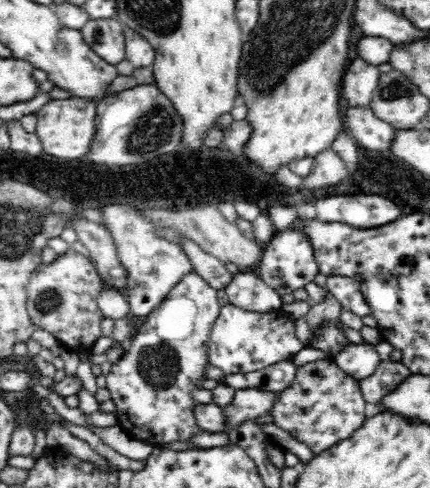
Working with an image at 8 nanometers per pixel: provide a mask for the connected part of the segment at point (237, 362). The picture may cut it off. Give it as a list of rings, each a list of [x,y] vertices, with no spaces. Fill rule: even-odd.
[[[230,302],[229,305],[220,306],[220,314],[214,320],[206,342],[209,365],[226,374],[246,374],[291,360],[296,352],[305,347],[296,336],[294,327],[294,322],[281,312],[254,312],[238,308]]]

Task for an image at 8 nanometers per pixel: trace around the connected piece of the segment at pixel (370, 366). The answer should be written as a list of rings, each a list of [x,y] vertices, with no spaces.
[[[363,342],[350,343],[349,347],[338,353],[334,362],[344,372],[352,375],[359,382],[359,380],[364,380],[364,378],[374,374],[374,371],[382,361],[374,345]]]

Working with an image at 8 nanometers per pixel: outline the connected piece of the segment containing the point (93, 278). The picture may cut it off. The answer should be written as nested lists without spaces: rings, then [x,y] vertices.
[[[72,247],[50,264],[43,262],[29,275],[25,287],[27,311],[32,322],[51,332],[67,347],[88,349],[102,336],[103,312],[97,305],[97,296],[104,282],[91,259],[79,254]]]

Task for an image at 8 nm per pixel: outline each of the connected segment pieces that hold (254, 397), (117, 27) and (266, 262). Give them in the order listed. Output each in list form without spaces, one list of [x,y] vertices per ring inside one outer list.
[[[253,388],[236,389],[234,400],[228,406],[222,407],[224,430],[220,433],[228,436],[243,422],[254,421],[258,416],[268,413],[274,400],[274,393]]]
[[[114,18],[90,19],[81,30],[87,45],[110,64],[126,59],[125,27]]]
[[[288,230],[288,232],[276,234],[270,242],[262,247],[256,272],[270,288],[282,296],[312,282],[319,274],[319,268],[316,259],[314,259],[314,251],[312,251],[312,245],[310,245],[308,237],[300,232]]]

